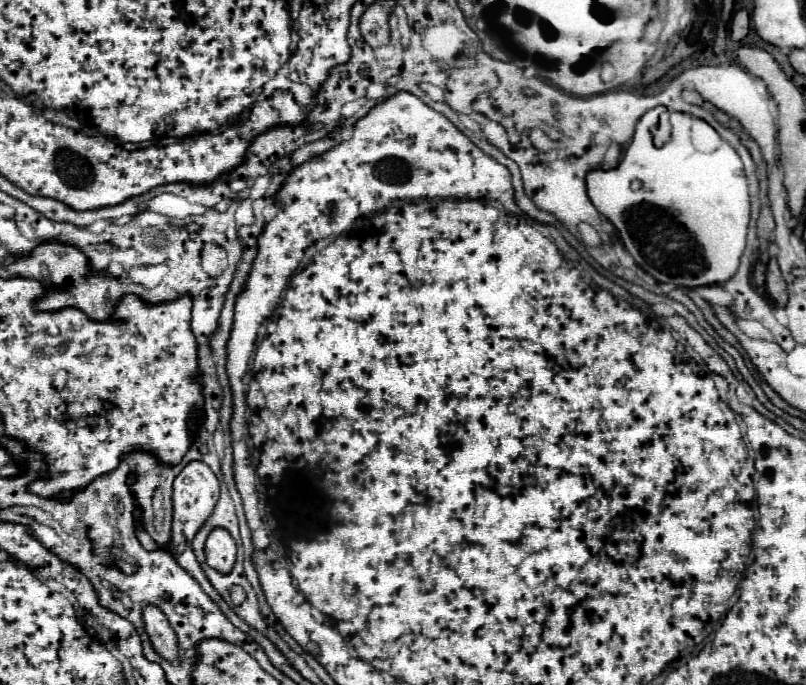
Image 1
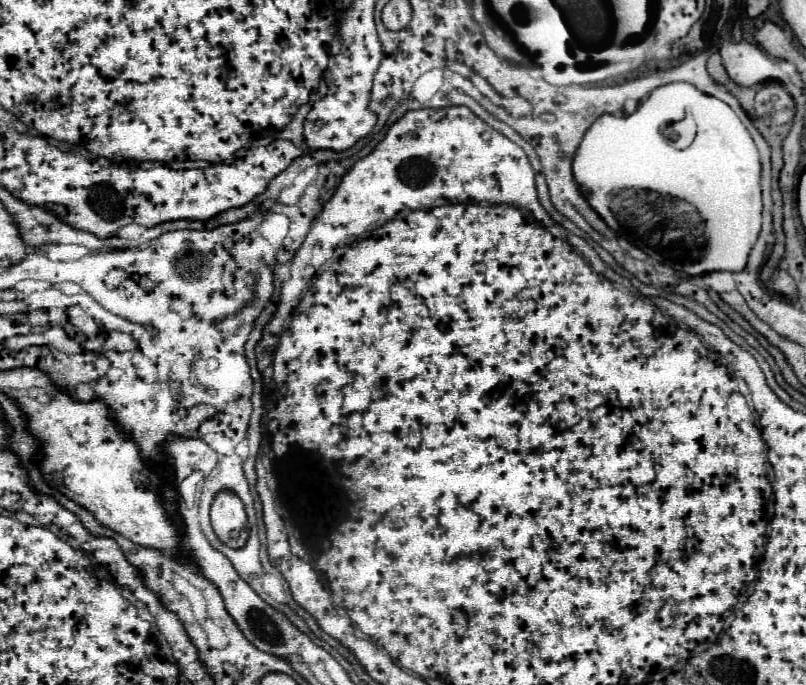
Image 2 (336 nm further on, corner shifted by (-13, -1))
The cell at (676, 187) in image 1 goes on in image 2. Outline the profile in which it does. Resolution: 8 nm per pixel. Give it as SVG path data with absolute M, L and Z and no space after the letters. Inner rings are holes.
M685 82L655 88L629 116L599 116L577 148L573 176L579 186L589 190L589 204L611 230L643 250L651 260L687 276L701 276L717 270L741 272L761 232L761 162L749 132L725 102L707 96ZM685 108L691 110L697 122L697 136L689 148L677 150L665 140L663 128L665 124L681 118L681 110Z

